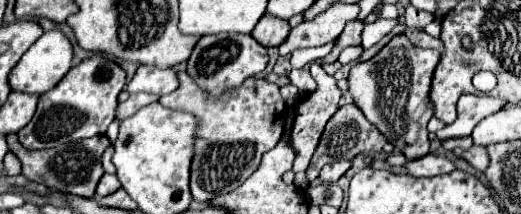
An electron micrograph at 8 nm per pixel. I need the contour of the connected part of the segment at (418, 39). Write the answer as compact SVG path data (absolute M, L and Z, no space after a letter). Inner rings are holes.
M406 29L404 31L406 35L408 35L408 39L414 43L414 45L418 45L421 48L434 48L443 52L444 44L439 38L430 37L428 33L424 33L424 31L412 31L412 29Z

